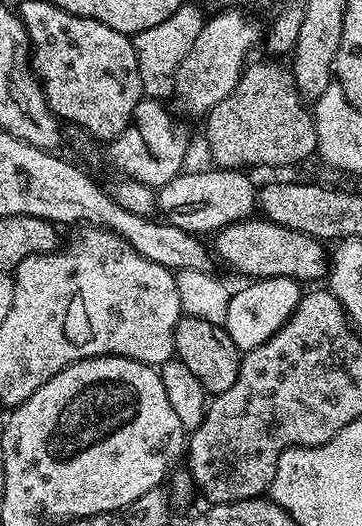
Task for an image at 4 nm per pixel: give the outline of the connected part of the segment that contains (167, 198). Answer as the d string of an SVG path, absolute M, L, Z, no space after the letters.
M211 167L211 172L189 172L183 171L172 182L165 184L163 188L157 189L158 194L158 212L161 219L172 226L180 226L180 230L188 230L195 234L210 232L217 234L220 229L232 226L241 220L251 219L255 215L258 202L259 189L254 188L254 184L249 180L245 171L237 168L219 168Z

